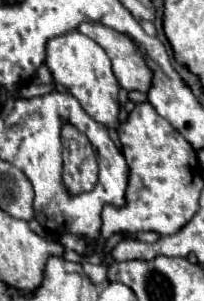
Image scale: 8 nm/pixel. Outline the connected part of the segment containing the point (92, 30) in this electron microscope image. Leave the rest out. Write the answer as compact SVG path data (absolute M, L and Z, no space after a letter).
M81 23L79 33L91 37L105 49L113 63L113 73L123 89L141 93L147 93L151 89L153 71L149 69L137 45L127 35L99 23Z

